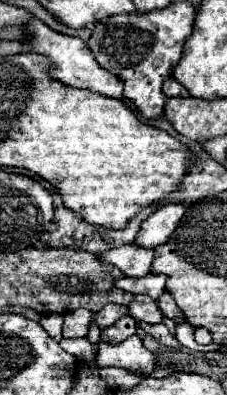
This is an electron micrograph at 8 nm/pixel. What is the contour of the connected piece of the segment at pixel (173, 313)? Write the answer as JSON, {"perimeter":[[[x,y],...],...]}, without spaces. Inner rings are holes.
{"perimeter":[[[164,292],[164,294],[156,300],[156,304],[158,304],[158,308],[162,310],[162,314],[164,314],[166,318],[172,318],[172,320],[178,320],[178,318],[180,318],[180,308],[176,306],[174,298],[172,298],[168,292]]]}

